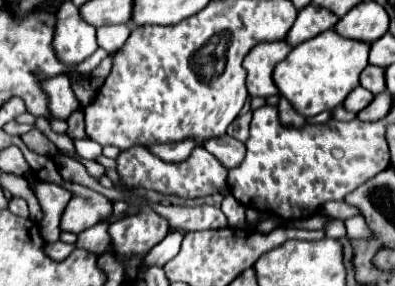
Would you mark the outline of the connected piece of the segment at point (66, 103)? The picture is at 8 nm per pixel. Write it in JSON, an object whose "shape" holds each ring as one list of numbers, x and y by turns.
{"shape":[[65,75,49,79,49,83,45,83,45,91,49,91,51,111,57,115,57,119,67,119,79,107,79,101,69,85,69,77]]}

